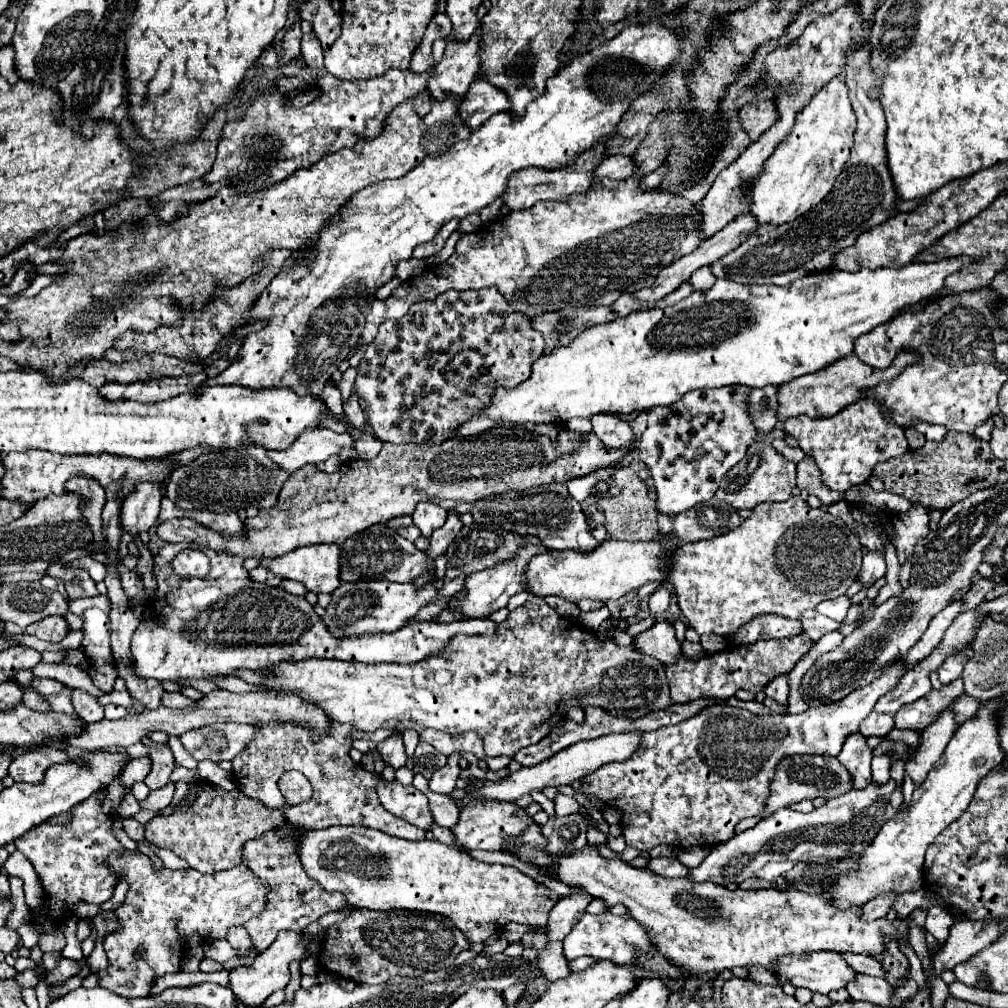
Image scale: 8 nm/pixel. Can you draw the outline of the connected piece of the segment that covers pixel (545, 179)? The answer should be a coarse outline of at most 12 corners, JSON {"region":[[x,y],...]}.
{"region":[[606,140],[568,168],[524,168],[500,196],[510,210],[584,194]]}

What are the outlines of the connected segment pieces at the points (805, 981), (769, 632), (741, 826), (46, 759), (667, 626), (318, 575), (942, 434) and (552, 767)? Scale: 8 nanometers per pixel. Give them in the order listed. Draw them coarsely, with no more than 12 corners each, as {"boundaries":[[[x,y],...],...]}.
{"boundaries":[[[838,952],[782,956],[780,984],[828,994],[856,980]],[[758,616],[738,628],[730,642],[756,644],[802,632],[800,620]],[[788,756],[778,762],[762,817],[745,818],[735,834],[806,798],[852,790],[832,756]],[[54,746],[14,758],[10,776],[14,782],[40,784],[50,764],[84,760],[68,758]],[[670,622],[634,636],[632,648],[674,664],[682,654]],[[336,544],[296,548],[268,572],[310,592],[340,586]],[[936,424],[914,426],[932,442],[942,442],[946,438],[946,428]],[[642,732],[582,740],[550,760],[484,782],[474,798],[512,802],[622,762]]]}

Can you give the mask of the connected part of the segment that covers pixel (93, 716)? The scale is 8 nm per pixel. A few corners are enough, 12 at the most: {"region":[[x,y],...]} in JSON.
{"region":[[74,690],[72,704],[88,724],[104,718],[104,708],[84,690]]}

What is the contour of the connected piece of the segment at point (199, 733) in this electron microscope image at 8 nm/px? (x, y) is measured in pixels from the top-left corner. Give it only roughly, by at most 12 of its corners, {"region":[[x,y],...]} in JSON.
{"region":[[210,724],[180,736],[200,760],[232,760],[250,724]]}

